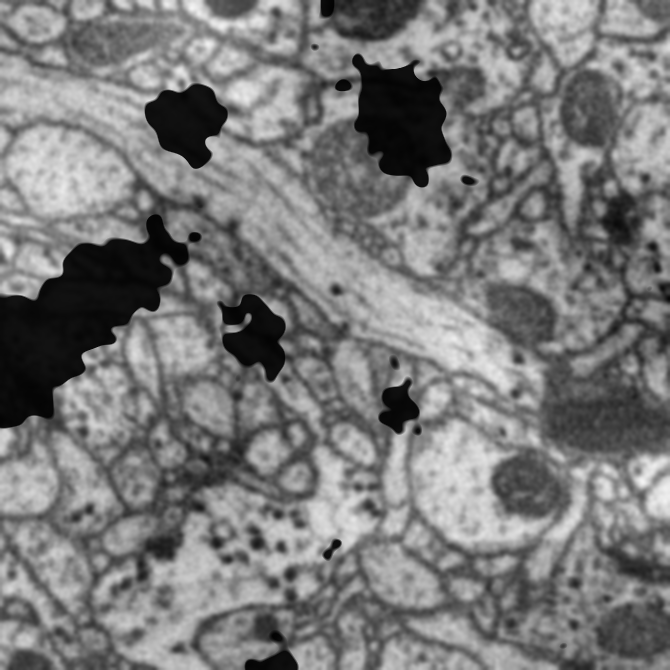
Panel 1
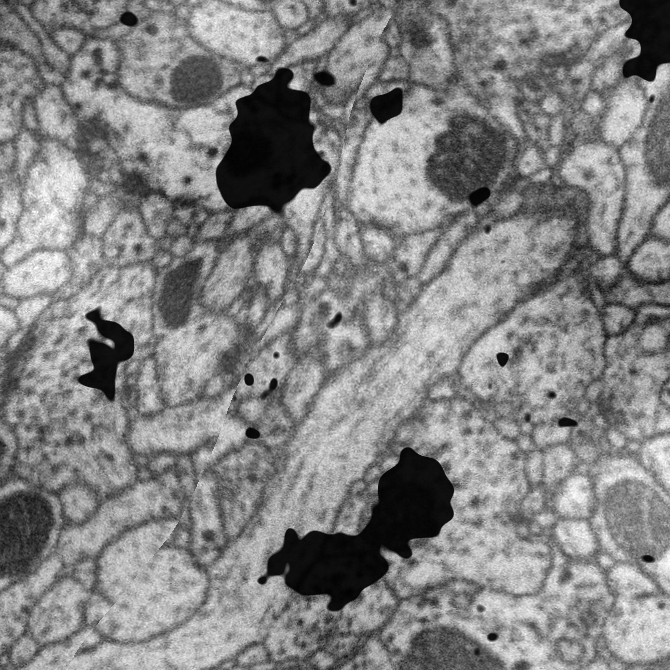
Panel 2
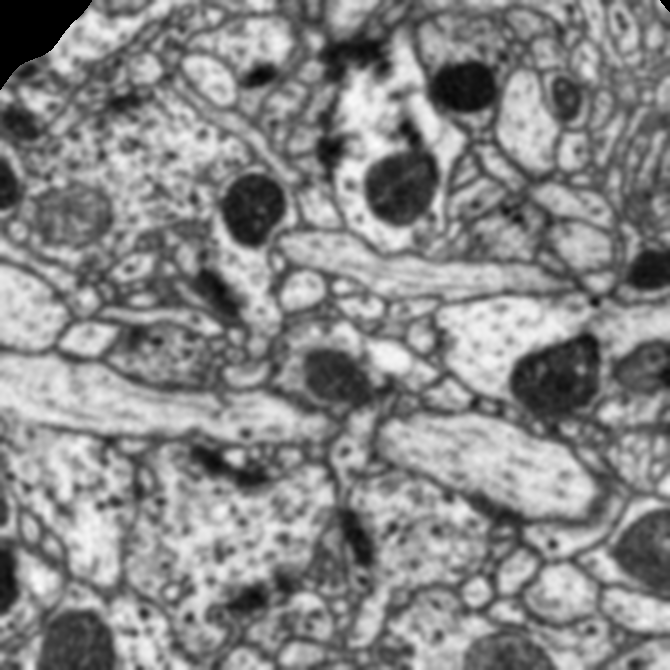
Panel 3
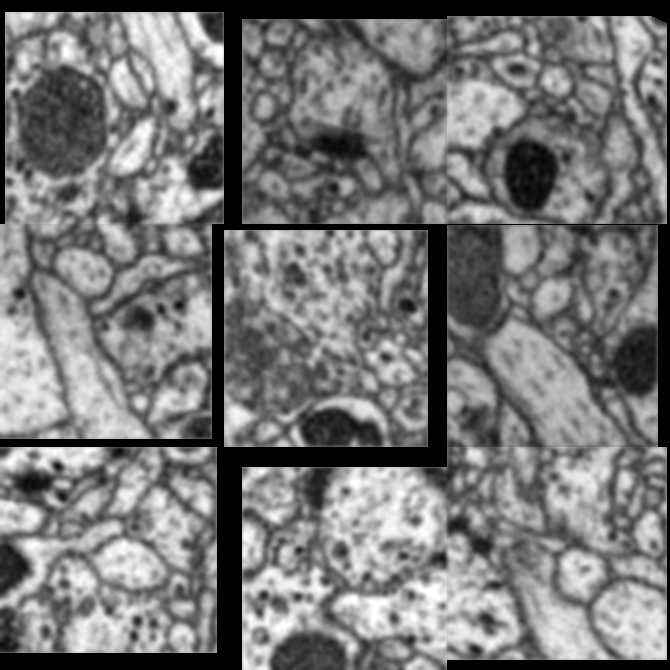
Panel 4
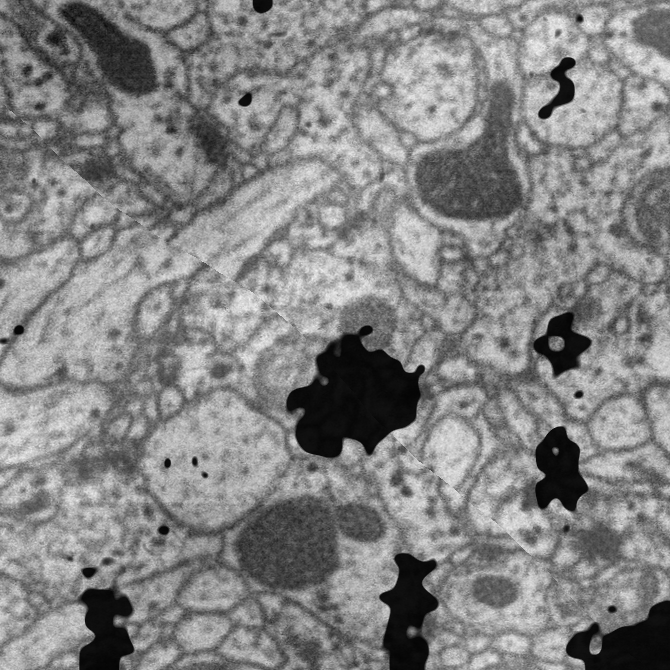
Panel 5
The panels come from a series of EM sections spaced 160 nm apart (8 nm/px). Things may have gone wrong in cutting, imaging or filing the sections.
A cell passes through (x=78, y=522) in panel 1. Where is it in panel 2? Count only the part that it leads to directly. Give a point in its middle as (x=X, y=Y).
(x=86, y=253)

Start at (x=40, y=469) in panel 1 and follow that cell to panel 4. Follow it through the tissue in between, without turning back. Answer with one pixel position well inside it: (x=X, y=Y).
(x=131, y=564)

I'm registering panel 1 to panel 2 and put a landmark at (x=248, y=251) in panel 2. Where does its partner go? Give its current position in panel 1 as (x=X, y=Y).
(x=257, y=442)

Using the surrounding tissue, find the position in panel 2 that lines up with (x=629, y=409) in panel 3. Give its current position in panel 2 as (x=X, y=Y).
(x=545, y=109)

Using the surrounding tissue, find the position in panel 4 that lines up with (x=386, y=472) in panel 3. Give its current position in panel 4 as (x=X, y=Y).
(x=404, y=116)

